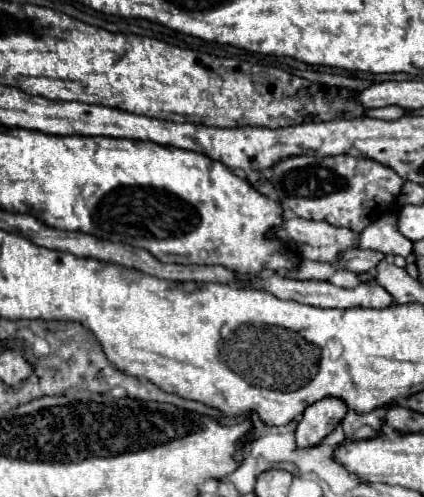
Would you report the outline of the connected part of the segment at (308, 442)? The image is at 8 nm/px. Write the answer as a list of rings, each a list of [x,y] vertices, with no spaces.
[[[323,398],[305,408],[297,426],[297,448],[313,448],[331,434],[335,422],[347,414],[347,404],[341,398]]]

